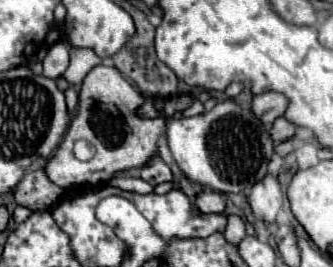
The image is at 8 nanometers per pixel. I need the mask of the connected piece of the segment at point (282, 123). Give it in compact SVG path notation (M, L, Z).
M280 116L280 120L276 120L272 124L270 132L272 132L272 142L276 144L276 142L282 142L282 140L290 138L296 132L296 126L292 122L288 122L284 116Z

